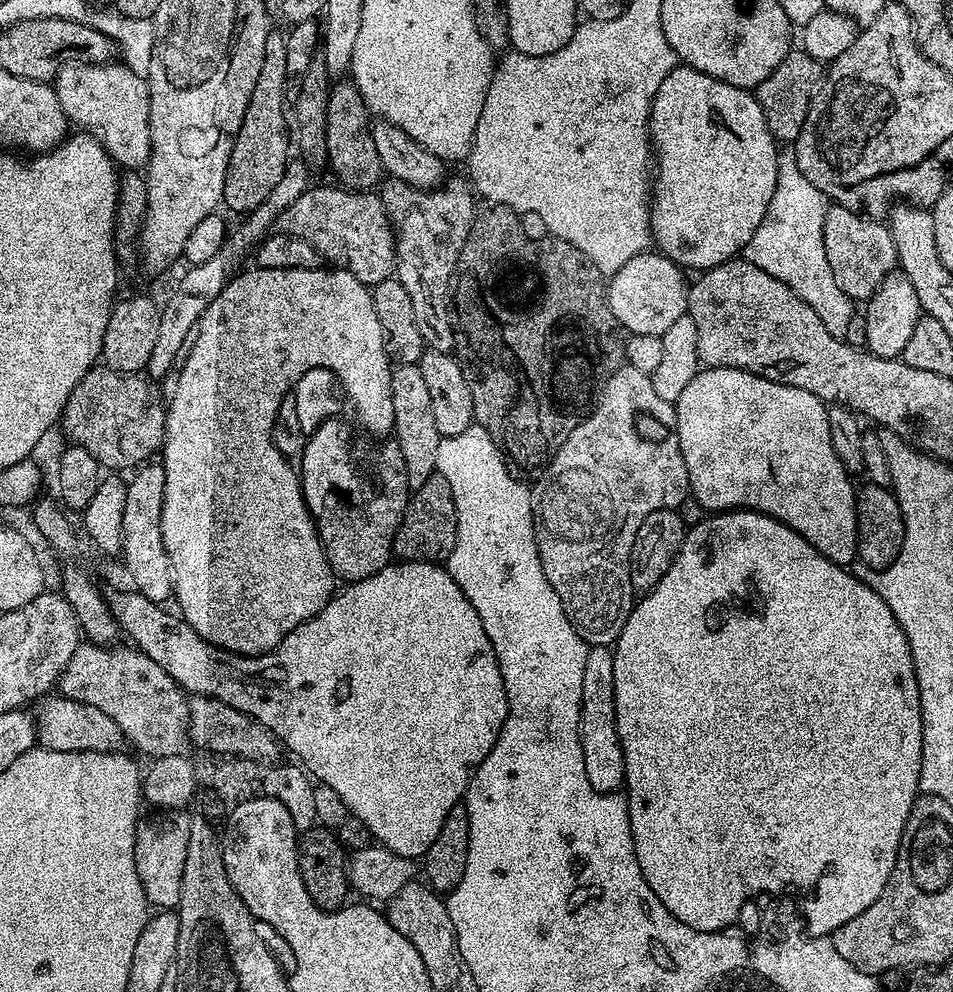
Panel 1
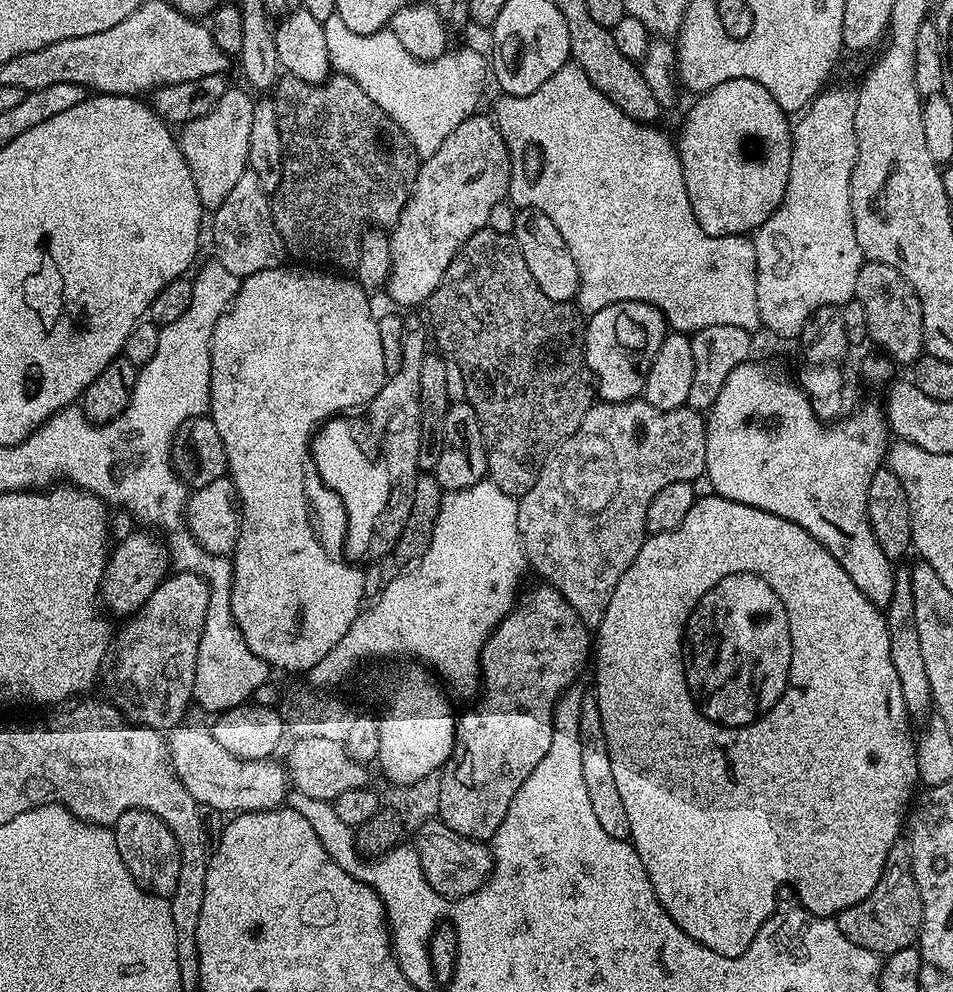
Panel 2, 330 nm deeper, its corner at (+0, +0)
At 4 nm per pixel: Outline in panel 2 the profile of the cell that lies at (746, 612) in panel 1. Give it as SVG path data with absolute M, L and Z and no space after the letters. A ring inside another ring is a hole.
M715 494L707 495L697 498L694 506L690 506L690 514L686 514L686 518L682 518L680 525L674 530L649 535L626 574L622 574L618 586L614 586L610 606L606 606L606 614L594 632L594 695L598 710L602 714L602 730L610 754L610 766L614 769L614 786L618 786L618 798L622 798L622 806L626 806L626 818L630 818L630 843L636 849L638 858L642 858L642 866L646 866L646 874L650 878L658 902L664 907L666 914L670 914L672 921L703 948L709 948L714 950L714 954L723 956L741 956L758 934L758 930L768 921L768 917L777 911L776 891L783 884L789 884L796 891L796 896L800 899L799 907L803 911L813 912L815 916L830 917L835 917L842 910L862 902L862 898L866 898L870 890L878 886L884 866L892 855L892 847L901 839L902 829L906 824L906 813L913 803L912 791L918 788L920 771L916 765L918 744L915 739L912 741L913 725L910 723L906 702L902 698L902 682L898 682L898 670L894 670L894 662L890 658L890 634L885 613L870 603L866 594L862 594L862 590L858 590L858 586L850 582L850 574L846 574L846 570L842 570L838 561L813 536L806 534L802 526L766 510L746 506L742 502L727 500Z

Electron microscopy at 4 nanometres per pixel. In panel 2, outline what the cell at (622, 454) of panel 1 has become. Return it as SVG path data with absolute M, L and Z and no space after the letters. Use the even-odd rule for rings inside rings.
M642 398L627 400L622 404L593 403L592 407L588 409L586 418L582 418L576 433L549 456L544 468L540 471L538 482L534 482L534 486L523 493L524 497L522 495L519 497L516 505L518 530L524 543L524 555L527 563L531 567L532 564L536 567L536 572L540 575L539 579L543 583L549 584L554 590L558 590L558 594L562 594L562 598L566 598L566 602L570 602L570 606L576 611L578 618L582 618L582 622L587 624L589 629L599 628L602 618L606 614L606 606L610 606L614 586L618 586L622 574L626 574L626 570L634 562L638 550L644 545L646 539L646 510L650 506L654 494L658 494L658 490L670 486L670 482L695 481L695 476L704 472L705 462L706 420L701 413L695 412L694 409L685 406L676 408L673 412L663 412L654 406L650 406Z

